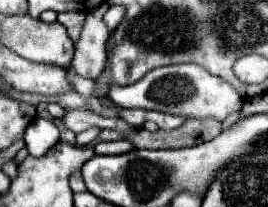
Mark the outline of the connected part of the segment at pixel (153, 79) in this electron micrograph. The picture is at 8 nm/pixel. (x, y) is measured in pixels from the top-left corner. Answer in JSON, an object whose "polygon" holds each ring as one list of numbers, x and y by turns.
{"polygon":[[198,64,164,66,154,72,148,72,140,82,132,86,114,84,108,88,108,98,122,108,146,108,146,110,158,110,170,114,184,114,186,118,216,116,218,120,224,120,228,114,240,110,244,102,242,96,234,92,234,88,228,82,210,74,206,68]]}

